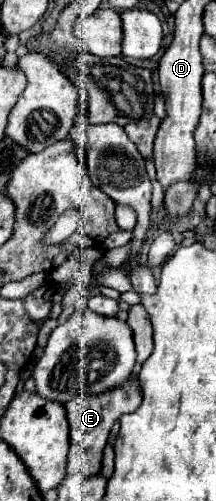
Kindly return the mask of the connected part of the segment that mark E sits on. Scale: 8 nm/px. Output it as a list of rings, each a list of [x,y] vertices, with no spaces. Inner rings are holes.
[[[128,380],[120,388],[108,390],[100,396],[78,396],[66,402],[66,412],[68,412],[68,422],[70,422],[70,452],[68,452],[68,466],[66,466],[66,476],[82,474],[82,476],[94,476],[98,474],[102,466],[102,450],[106,446],[108,434],[114,426],[114,422],[132,410],[136,410],[142,402],[142,392],[138,380]]]

